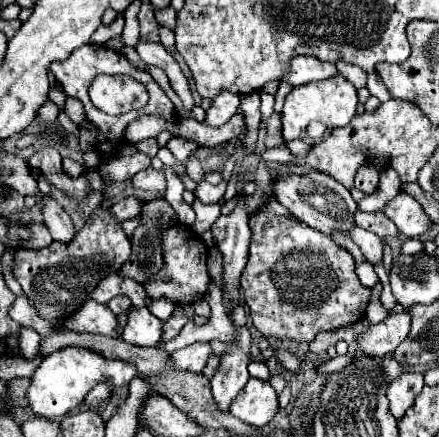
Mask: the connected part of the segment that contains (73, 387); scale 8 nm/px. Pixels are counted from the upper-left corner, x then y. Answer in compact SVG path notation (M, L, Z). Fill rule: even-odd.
M68 347L68 349L60 349L50 353L50 357L46 357L32 373L30 377L30 387L26 391L26 399L28 399L28 407L36 417L44 417L44 419L62 419L66 417L72 409L76 409L86 393L102 379L110 379L110 383L114 387L122 387L128 385L130 379L136 375L136 365L130 361L118 361L118 359L104 359L98 357L98 353L90 353L88 349L80 349L80 347Z

